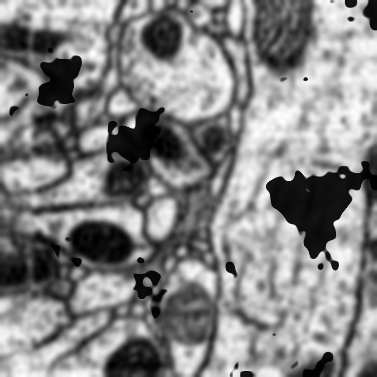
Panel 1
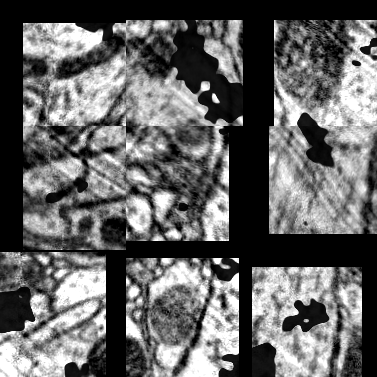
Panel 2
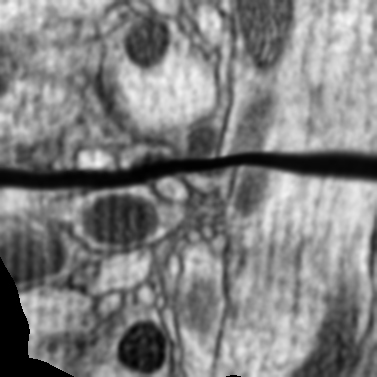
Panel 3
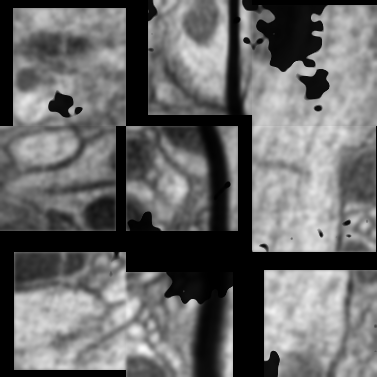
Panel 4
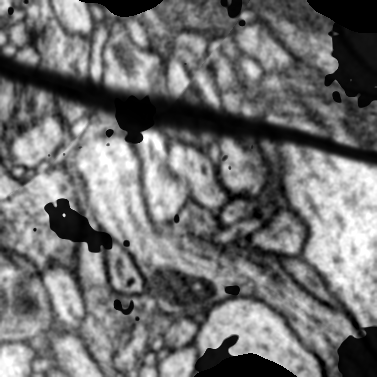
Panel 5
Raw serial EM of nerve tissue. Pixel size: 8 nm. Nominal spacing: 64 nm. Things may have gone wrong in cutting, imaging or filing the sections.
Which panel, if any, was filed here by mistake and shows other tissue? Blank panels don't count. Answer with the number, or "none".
5

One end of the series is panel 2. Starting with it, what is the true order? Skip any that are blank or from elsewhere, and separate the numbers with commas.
2, 1, 4, 3

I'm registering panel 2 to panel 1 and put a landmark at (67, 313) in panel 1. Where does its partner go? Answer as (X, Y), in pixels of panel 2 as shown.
(54, 307)

